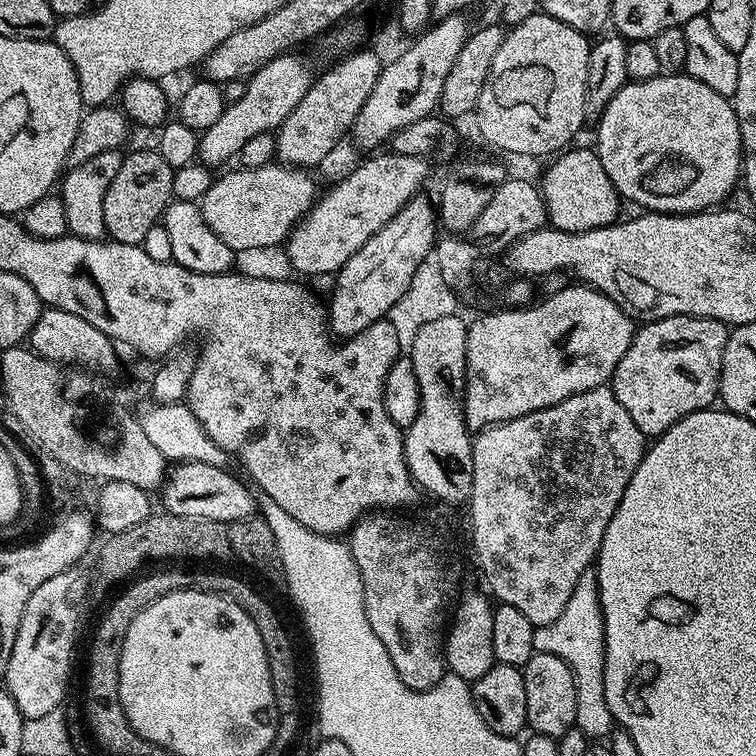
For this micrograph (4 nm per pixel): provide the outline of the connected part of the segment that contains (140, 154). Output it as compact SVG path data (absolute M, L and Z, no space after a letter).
M151 147L127 153L122 166L118 166L118 174L114 174L114 182L110 182L110 190L106 190L106 202L102 202L105 233L120 244L143 245L146 234L150 234L150 230L161 223L165 208L174 199L173 171L166 166L162 154Z

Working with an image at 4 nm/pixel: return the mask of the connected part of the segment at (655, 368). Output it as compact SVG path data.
M671 316L637 327L610 387L645 437L660 436L686 414L713 407L720 395L720 371L729 325L701 316Z

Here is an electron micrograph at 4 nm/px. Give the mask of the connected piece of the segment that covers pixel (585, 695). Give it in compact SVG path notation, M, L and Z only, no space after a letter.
M589 570L578 578L578 586L574 586L574 594L570 594L570 602L566 602L566 610L554 618L554 622L537 627L534 634L536 651L554 654L570 666L576 683L576 727L589 741L600 742L611 737L614 721L610 714L610 706L606 706L604 693L604 619L602 606L598 598L598 582L595 571Z

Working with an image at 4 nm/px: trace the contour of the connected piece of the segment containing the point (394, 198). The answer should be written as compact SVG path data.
M380 155L365 159L368 160L365 164L342 177L292 228L282 251L288 255L288 264L294 271L304 276L339 272L351 256L358 254L358 250L423 189L420 187L428 176L429 163L425 157Z

